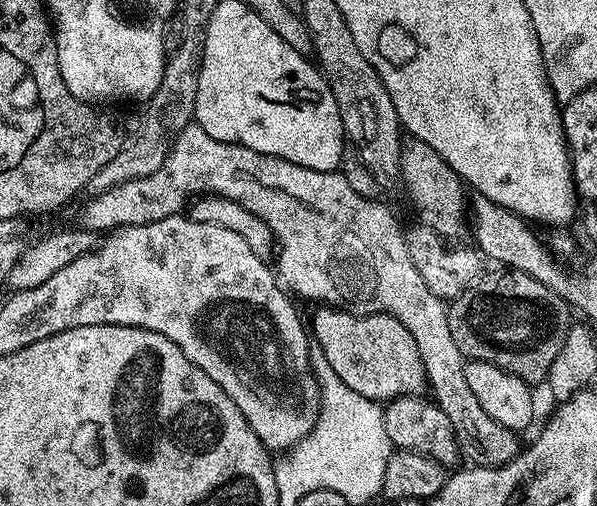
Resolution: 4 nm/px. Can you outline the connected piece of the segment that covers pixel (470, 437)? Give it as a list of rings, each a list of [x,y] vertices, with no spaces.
[[[192,122],[174,139],[167,157],[153,174],[121,182],[99,195],[92,195],[91,201],[83,208],[81,224],[90,232],[106,234],[125,226],[161,222],[161,218],[180,215],[188,201],[204,194],[229,198],[245,206],[249,214],[257,214],[257,218],[261,218],[261,222],[269,226],[271,239],[277,249],[273,264],[282,287],[288,293],[296,297],[304,296],[307,300],[316,300],[314,303],[319,306],[355,312],[358,316],[387,312],[390,316],[395,316],[397,322],[401,322],[401,326],[409,330],[409,334],[413,334],[413,342],[417,342],[421,362],[425,362],[427,387],[433,397],[433,403],[443,411],[445,418],[449,418],[455,431],[458,451],[466,459],[468,456],[472,465],[501,468],[519,455],[520,437],[493,422],[493,418],[489,418],[489,414],[481,410],[481,402],[477,402],[473,390],[469,390],[469,382],[465,382],[463,369],[465,357],[461,350],[457,350],[457,342],[453,342],[453,333],[449,330],[448,305],[439,300],[437,294],[433,294],[433,290],[425,286],[425,278],[417,274],[417,266],[413,266],[413,258],[409,258],[404,229],[399,229],[399,224],[391,217],[390,210],[385,205],[378,204],[378,199],[357,194],[357,190],[353,190],[353,186],[345,182],[342,171],[309,170],[305,166],[285,162],[276,156],[257,154],[257,150],[249,150],[240,144],[217,142],[217,138],[209,138],[209,134],[205,134],[199,124]]]

